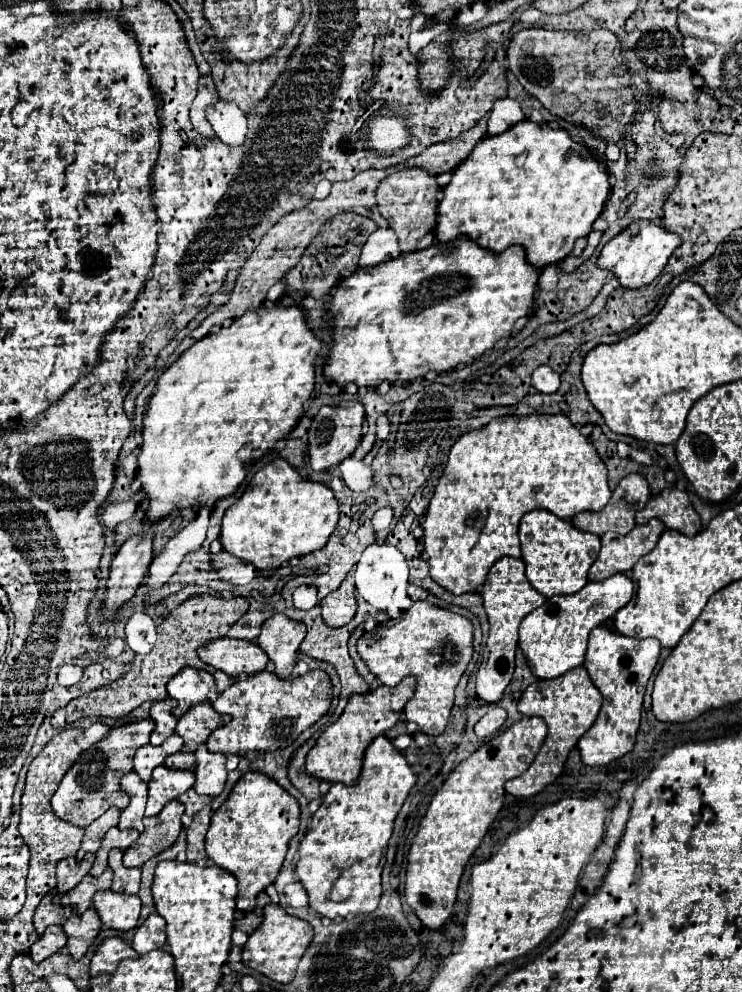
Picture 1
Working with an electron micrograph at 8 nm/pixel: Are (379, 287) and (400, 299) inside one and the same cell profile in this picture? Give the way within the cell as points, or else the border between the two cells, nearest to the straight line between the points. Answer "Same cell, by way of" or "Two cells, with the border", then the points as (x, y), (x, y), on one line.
Same cell, by way of (390, 296)

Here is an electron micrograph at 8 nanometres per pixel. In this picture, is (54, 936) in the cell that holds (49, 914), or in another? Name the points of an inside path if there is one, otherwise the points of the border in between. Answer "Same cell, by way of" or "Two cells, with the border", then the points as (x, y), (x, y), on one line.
Two cells, with the border (40, 935), (44, 934), (48, 926), (58, 925), (63, 927)

